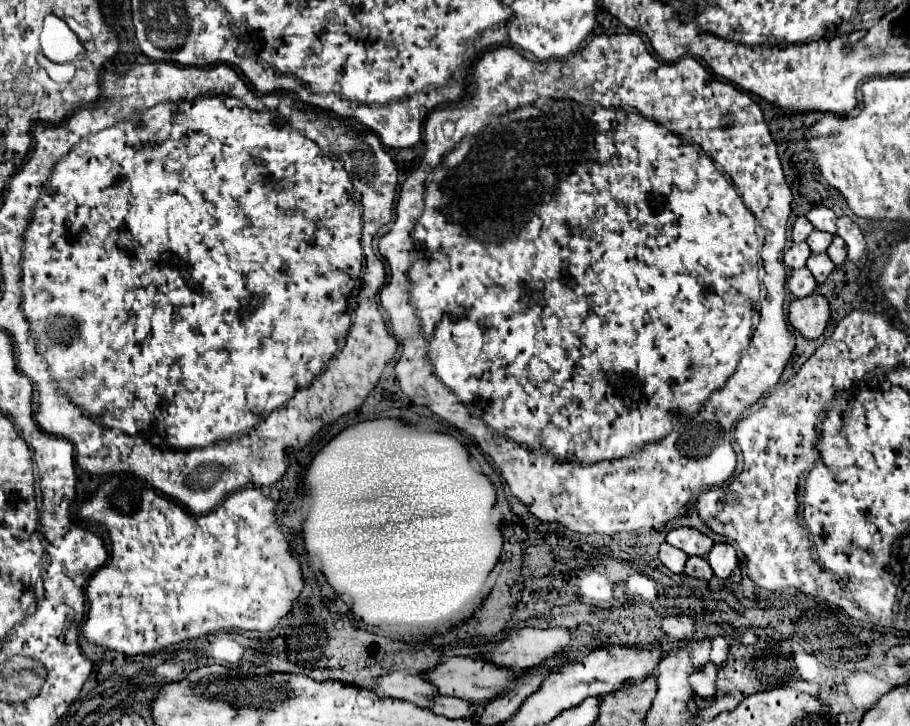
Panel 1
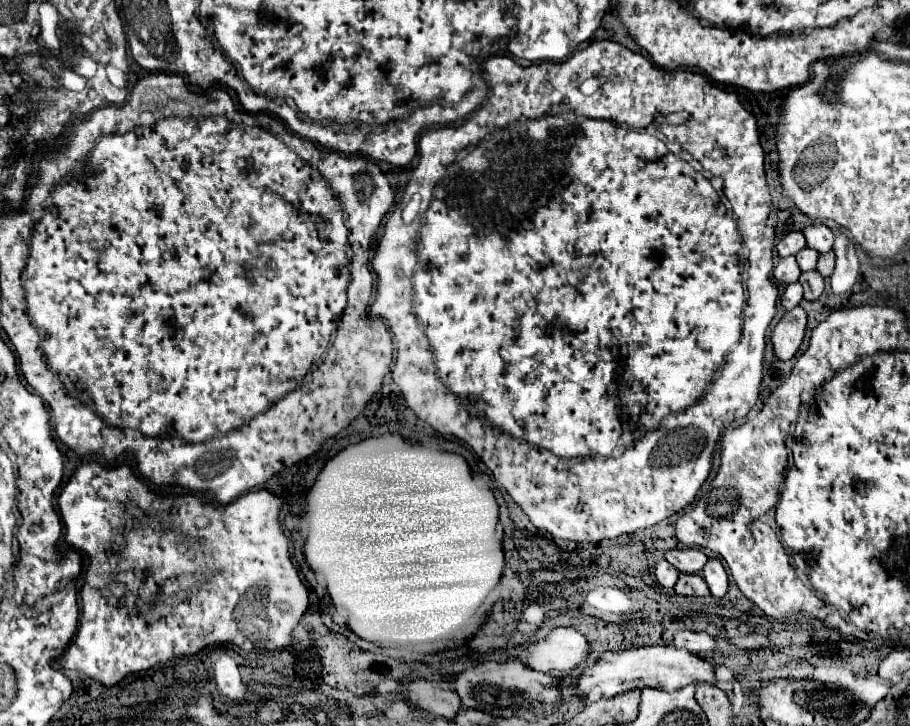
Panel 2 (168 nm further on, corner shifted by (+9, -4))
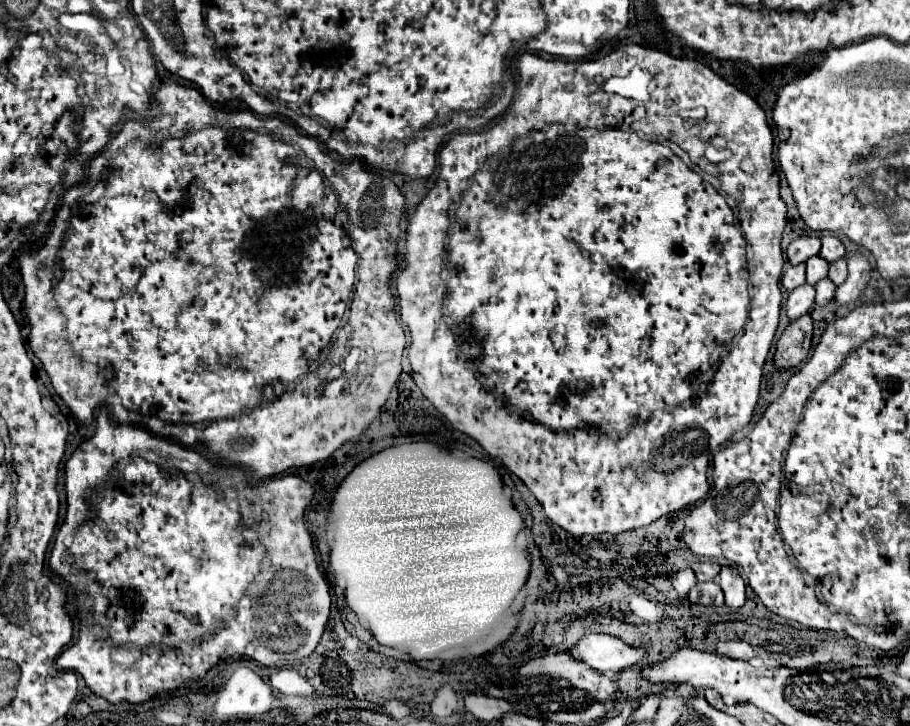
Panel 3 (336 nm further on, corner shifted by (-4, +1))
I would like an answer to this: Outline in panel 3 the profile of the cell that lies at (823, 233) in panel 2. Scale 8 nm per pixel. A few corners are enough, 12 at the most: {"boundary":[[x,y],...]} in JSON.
{"boundary":[[823,235],[819,257],[837,261],[845,247],[835,235]]}

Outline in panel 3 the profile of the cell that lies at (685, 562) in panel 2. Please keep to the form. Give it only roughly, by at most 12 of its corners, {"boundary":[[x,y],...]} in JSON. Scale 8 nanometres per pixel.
{"boundary":[[695,561],[697,581],[713,581],[721,571],[717,563]]}

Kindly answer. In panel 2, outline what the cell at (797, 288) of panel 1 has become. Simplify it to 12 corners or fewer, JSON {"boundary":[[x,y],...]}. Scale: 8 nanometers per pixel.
{"boundary":[[800,282],[786,284],[782,306],[792,310],[802,302]]}

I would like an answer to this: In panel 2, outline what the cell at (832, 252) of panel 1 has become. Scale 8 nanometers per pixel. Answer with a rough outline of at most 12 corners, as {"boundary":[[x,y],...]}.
{"boundary":[[834,252],[820,254],[818,270],[830,276],[834,270]]}

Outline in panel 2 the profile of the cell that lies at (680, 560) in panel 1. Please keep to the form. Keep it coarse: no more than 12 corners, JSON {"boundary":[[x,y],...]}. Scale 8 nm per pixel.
{"boundary":[[660,560],[654,574],[662,586],[674,588],[680,572]]}

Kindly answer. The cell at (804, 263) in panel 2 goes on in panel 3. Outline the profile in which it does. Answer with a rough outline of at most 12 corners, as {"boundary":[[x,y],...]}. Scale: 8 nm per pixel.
{"boundary":[[819,255],[807,265],[807,283],[827,277],[829,263]]}

